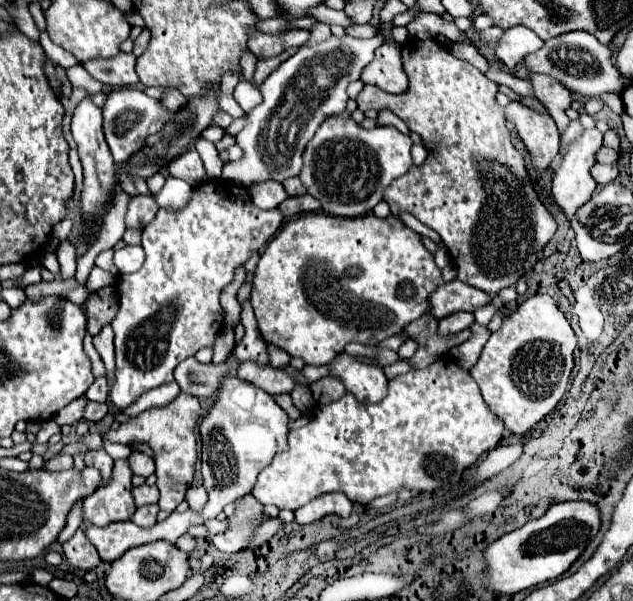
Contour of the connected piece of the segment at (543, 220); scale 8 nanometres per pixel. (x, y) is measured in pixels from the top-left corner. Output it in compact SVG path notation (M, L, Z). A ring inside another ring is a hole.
M409 38L401 46L401 60L409 78L409 88L403 94L387 94L377 86L365 86L355 98L357 108L363 112L391 110L397 114L411 132L421 136L427 150L427 158L421 166L411 166L407 174L387 186L383 198L389 204L391 214L399 216L401 212L409 212L419 222L433 228L457 266L457 280L487 294L497 294L501 288L515 286L515 282L535 266L543 246L553 238L557 224L531 186L525 158L511 144L503 108L495 102L497 84L469 62L449 54L435 40Z

